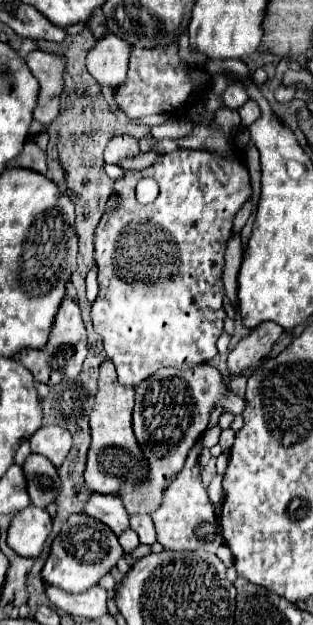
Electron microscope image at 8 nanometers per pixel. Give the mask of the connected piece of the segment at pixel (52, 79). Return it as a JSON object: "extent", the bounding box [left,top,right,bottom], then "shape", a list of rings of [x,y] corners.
{"extent":[25,49,67,125],"shape":[[[35,49],[25,57],[25,63],[41,83],[39,101],[35,107],[35,119],[41,121],[43,125],[49,125],[59,115],[61,93],[65,89],[67,59],[57,53]]]}

